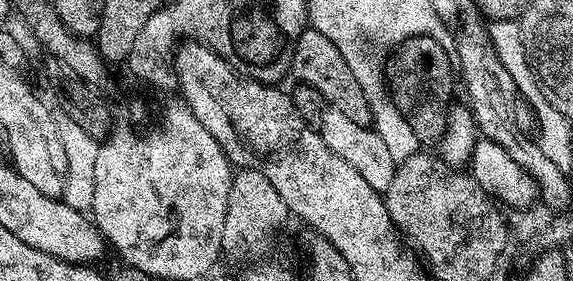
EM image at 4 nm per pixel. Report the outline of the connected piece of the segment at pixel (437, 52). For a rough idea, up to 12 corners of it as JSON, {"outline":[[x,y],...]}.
{"outline":[[408,37],[383,65],[387,93],[419,140],[440,142],[455,65]]}

